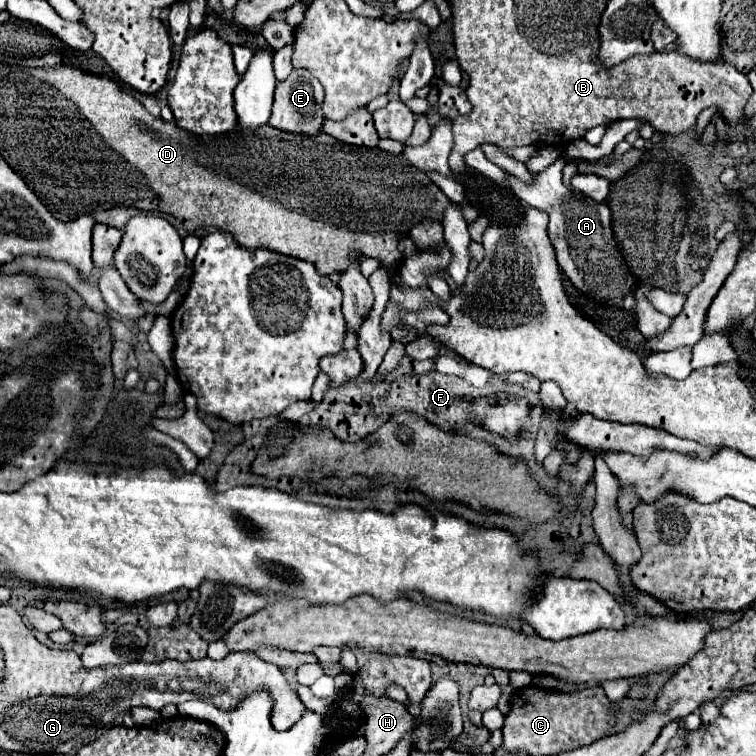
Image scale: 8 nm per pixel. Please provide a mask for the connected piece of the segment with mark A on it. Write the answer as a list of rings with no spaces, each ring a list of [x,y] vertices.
[[[627,119],[627,121],[611,123],[607,127],[607,133],[605,133],[601,145],[589,145],[585,139],[573,141],[571,145],[565,147],[563,155],[553,165],[549,165],[545,171],[535,175],[533,183],[523,183],[515,177],[509,177],[513,193],[519,199],[523,199],[527,205],[541,209],[549,215],[549,237],[557,251],[559,265],[561,265],[563,273],[567,275],[567,279],[581,293],[585,293],[589,297],[623,297],[625,293],[629,293],[631,287],[635,287],[637,281],[631,275],[631,271],[627,269],[627,265],[617,249],[617,243],[613,239],[609,207],[605,203],[597,203],[597,201],[573,191],[573,189],[567,189],[561,183],[561,169],[569,161],[585,159],[593,162],[609,155],[611,149],[615,149],[615,145],[621,143],[627,133],[637,129],[639,121],[641,119]]]

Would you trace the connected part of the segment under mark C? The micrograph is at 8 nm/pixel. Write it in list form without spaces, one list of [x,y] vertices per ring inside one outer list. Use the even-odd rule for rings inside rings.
[[[533,685],[515,689],[503,725],[503,749],[511,753],[525,751],[527,755],[559,755],[581,745],[591,745],[601,737],[615,735],[617,713],[617,703],[607,699],[603,687],[581,689],[573,693],[541,689]]]

